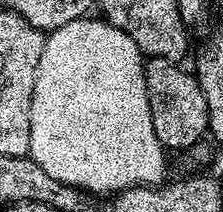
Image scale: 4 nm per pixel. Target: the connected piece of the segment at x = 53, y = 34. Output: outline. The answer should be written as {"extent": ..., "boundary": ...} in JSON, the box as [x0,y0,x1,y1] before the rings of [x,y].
{"extent":[28,16,167,196],"boundary":[[[86,16],[79,20],[71,20],[71,24],[63,24],[63,28],[48,31],[43,44],[43,56],[39,56],[39,68],[35,76],[35,92],[31,96],[31,144],[28,157],[33,159],[51,180],[59,180],[63,184],[83,190],[90,196],[112,196],[120,190],[130,190],[136,186],[160,186],[166,181],[165,157],[167,151],[162,146],[159,136],[155,136],[155,124],[151,124],[151,104],[149,103],[149,85],[145,79],[146,55],[141,49],[119,28],[115,28],[104,17]]]}

